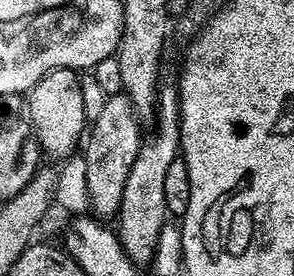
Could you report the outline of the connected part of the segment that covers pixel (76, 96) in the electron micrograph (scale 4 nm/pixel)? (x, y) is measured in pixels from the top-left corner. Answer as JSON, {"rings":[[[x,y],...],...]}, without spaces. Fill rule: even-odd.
{"rings":[[[61,67],[49,71],[39,83],[28,92],[28,111],[30,107],[29,126],[33,127],[43,152],[59,161],[73,156],[79,150],[84,139],[84,132],[88,127],[88,120],[84,113],[84,97],[80,75],[73,67]]]}

